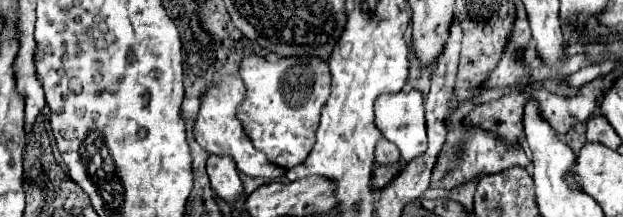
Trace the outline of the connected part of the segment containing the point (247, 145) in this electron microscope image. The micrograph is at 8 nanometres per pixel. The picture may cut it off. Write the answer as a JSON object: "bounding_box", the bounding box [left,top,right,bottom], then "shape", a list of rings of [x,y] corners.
{"bounding_box":[194,76,286,178],"shape":[[[224,76],[208,84],[208,88],[202,94],[202,104],[198,110],[198,118],[194,124],[194,136],[196,142],[208,152],[208,154],[224,154],[230,156],[238,170],[246,176],[262,178],[278,178],[284,176],[286,170],[268,162],[260,150],[254,150],[252,140],[244,132],[242,122],[236,118],[236,112],[246,98],[246,88],[240,80],[240,76]]]}

